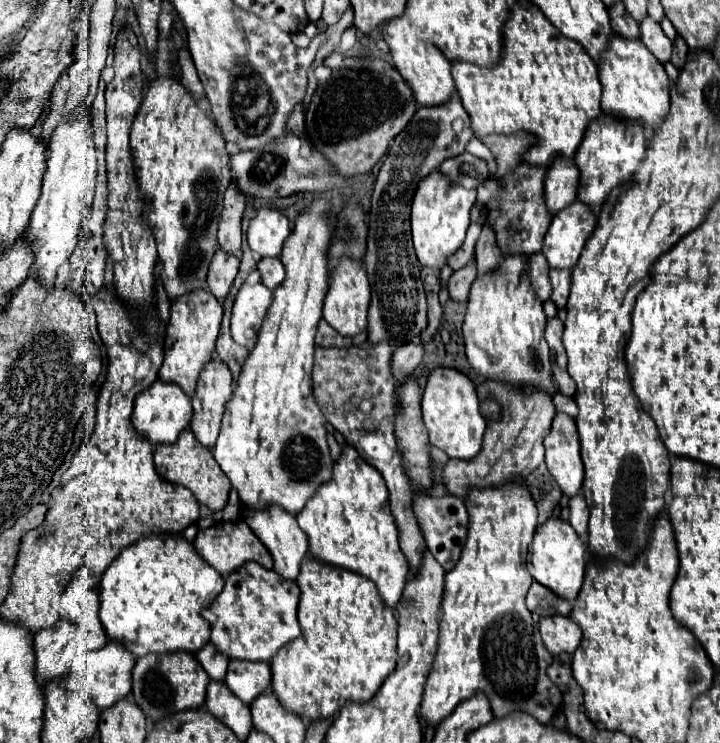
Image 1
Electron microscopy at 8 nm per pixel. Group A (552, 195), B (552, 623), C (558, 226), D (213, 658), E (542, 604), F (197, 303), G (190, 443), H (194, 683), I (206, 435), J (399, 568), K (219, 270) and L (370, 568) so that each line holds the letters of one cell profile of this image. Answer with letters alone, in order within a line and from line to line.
A
B
C
D
E
F
G
H
I
J L
K

